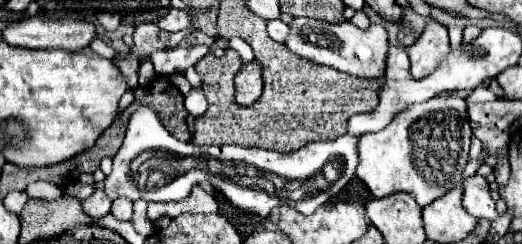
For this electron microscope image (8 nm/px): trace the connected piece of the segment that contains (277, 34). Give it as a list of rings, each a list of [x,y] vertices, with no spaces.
[[[268,20],[268,22],[266,22],[266,28],[268,28],[272,40],[284,42],[284,38],[288,36],[288,26],[286,26],[282,20]]]

